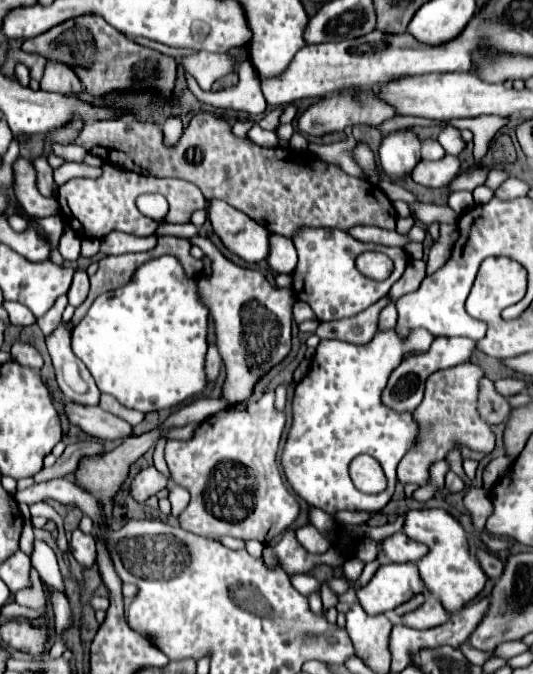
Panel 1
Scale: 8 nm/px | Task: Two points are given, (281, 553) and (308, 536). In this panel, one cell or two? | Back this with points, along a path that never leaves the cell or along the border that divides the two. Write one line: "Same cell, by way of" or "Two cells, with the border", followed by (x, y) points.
Two cells, with the border (296, 530), (296, 537), (299, 539), (301, 546), (303, 546), (303, 548), (305, 548), (307, 552), (325, 553), (329, 551), (330, 547), (332, 547)

